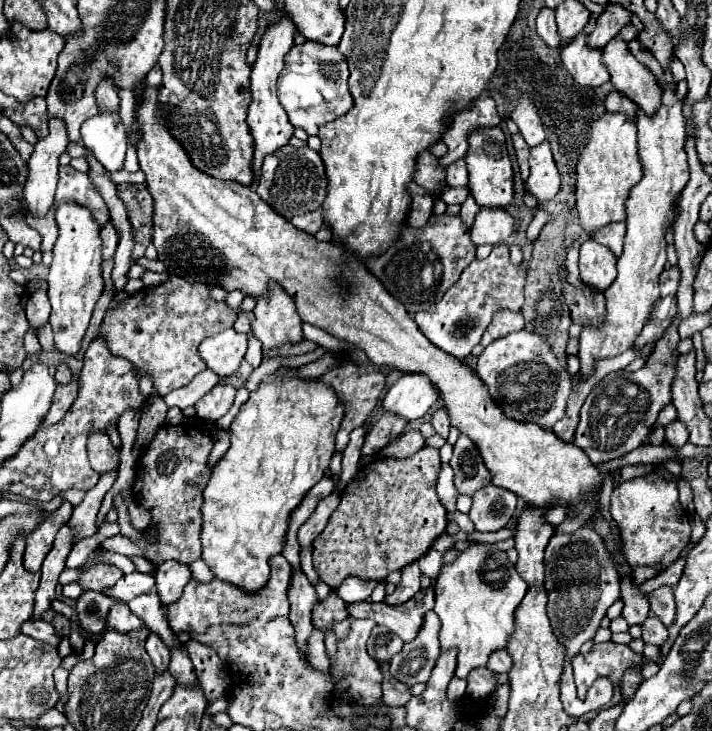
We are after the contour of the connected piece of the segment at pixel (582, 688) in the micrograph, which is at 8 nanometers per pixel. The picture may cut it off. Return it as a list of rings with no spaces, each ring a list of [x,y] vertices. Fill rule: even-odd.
[[[597,643],[593,645],[591,653],[587,655],[577,655],[573,659],[574,680],[577,686],[578,694],[586,694],[587,688],[591,684],[591,678],[599,675],[607,675],[613,679],[615,685],[615,697],[613,705],[621,703],[621,679],[629,667],[637,667],[641,661],[641,655],[631,651],[629,645],[621,643]]]

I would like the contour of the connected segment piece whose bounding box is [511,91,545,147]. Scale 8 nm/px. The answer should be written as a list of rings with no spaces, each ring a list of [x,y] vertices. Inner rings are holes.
[[[523,91],[517,99],[517,107],[511,113],[511,119],[517,123],[519,133],[527,141],[529,147],[539,145],[545,139],[545,129],[541,123],[541,115],[537,113],[535,103],[531,101],[531,93]]]

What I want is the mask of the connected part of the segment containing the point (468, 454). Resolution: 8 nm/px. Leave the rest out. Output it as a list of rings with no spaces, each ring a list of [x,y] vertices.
[[[459,435],[449,465],[455,471],[455,487],[461,495],[473,495],[481,487],[491,483],[491,473],[483,463],[483,457],[475,443],[467,435]]]

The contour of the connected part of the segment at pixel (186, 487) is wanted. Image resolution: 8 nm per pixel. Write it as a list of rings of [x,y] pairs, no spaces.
[[[163,425],[143,451],[137,479],[133,483],[135,501],[151,513],[151,523],[145,529],[149,543],[141,547],[131,537],[119,533],[105,539],[103,547],[127,557],[145,557],[155,565],[161,565],[169,559],[177,563],[191,563],[199,559],[199,505],[203,503],[203,489],[211,477],[207,463],[213,443],[213,437],[195,425]]]

